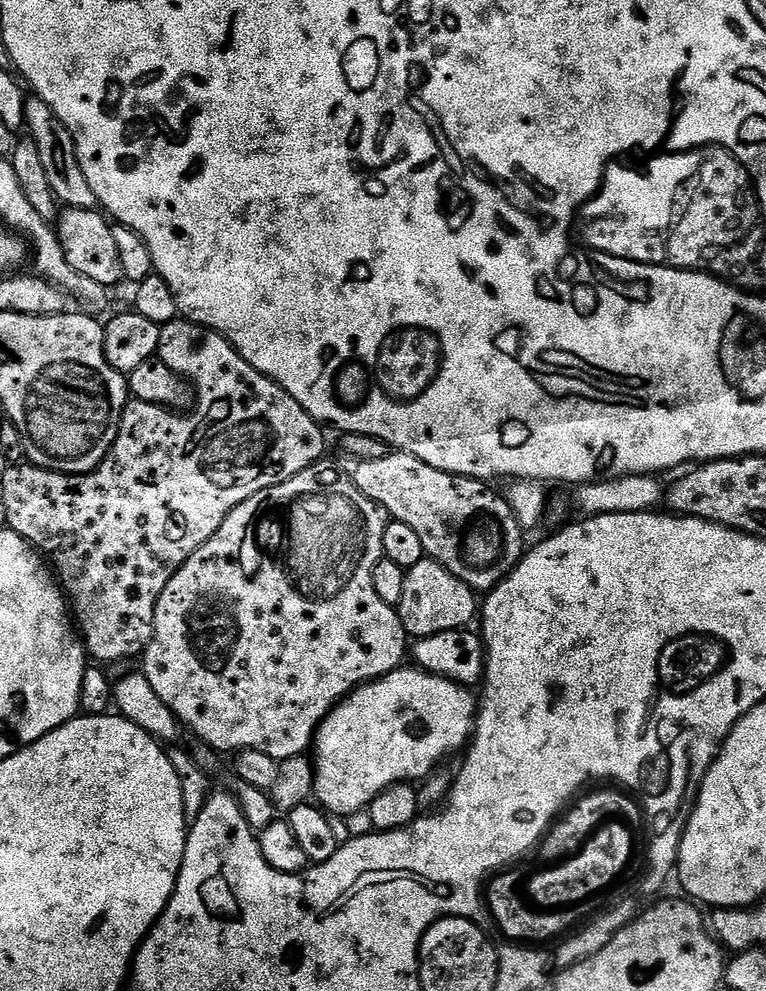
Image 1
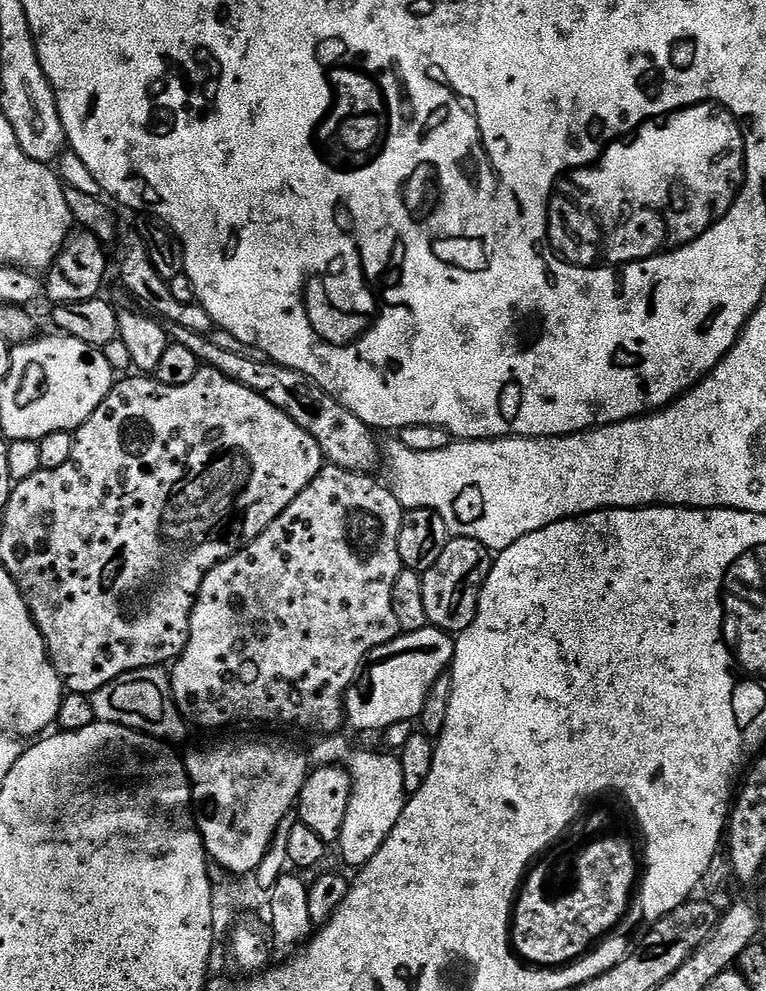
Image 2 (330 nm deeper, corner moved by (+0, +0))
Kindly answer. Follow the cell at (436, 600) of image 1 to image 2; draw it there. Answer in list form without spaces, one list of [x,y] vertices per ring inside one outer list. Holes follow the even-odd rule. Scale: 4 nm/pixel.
[[[452,536],[449,539],[442,554],[438,554],[438,562],[422,573],[423,605],[431,627],[449,634],[459,634],[468,629],[476,617],[480,587],[486,582],[493,559],[493,553],[474,538]]]

